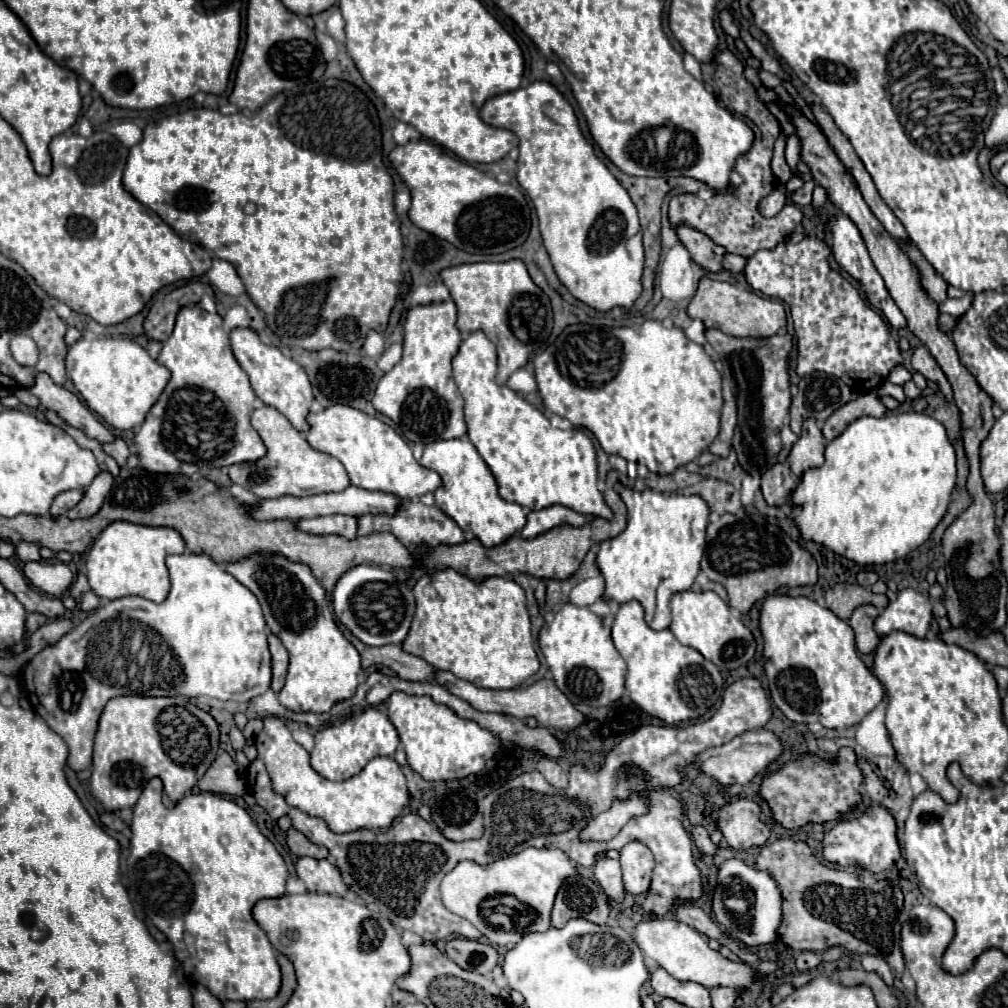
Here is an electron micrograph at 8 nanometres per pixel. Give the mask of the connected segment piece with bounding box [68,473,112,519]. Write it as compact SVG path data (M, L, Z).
M100 473L88 487L86 493L82 497L82 501L68 511L70 519L84 519L84 517L92 517L100 511L108 491L112 487L112 475L110 473Z

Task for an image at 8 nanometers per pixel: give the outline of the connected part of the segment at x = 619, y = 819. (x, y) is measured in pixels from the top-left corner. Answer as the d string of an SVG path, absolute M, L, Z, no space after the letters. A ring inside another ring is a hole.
M638 797L626 801L614 801L614 805L606 813L600 813L598 817L594 817L594 821L590 821L590 825L582 831L582 837L590 837L594 841L608 841L622 829L622 825L628 819L644 815L646 809L648 803Z

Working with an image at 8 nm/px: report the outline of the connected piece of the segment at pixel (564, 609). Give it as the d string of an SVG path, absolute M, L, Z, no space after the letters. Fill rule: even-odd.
M600 597L592 605L570 605L564 603L554 619L540 629L538 645L552 671L556 687L574 703L588 707L604 707L618 701L624 693L626 663L612 643L611 627L618 609L614 611L614 600Z

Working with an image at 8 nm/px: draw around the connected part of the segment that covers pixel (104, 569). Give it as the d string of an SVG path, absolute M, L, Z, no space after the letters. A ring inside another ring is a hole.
M128 521L110 523L94 541L86 555L86 577L92 591L102 599L118 599L138 595L154 603L162 603L170 591L168 569L164 559L172 553L184 553L182 535L166 527L144 527Z

